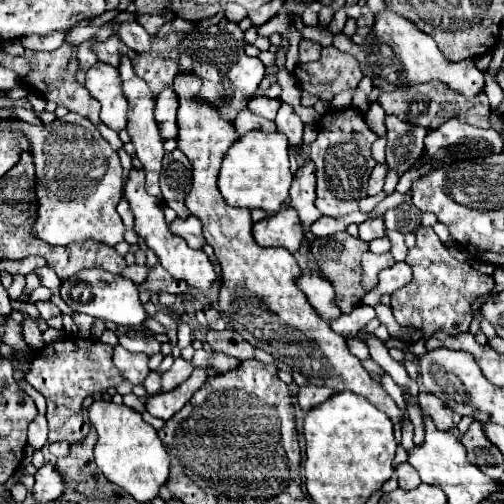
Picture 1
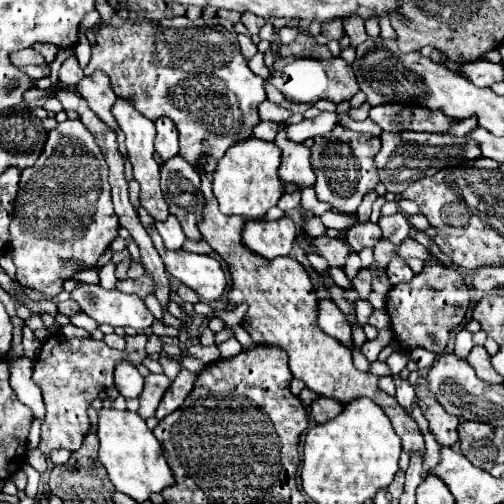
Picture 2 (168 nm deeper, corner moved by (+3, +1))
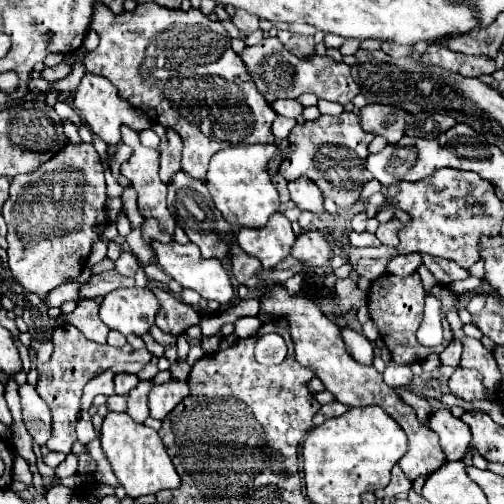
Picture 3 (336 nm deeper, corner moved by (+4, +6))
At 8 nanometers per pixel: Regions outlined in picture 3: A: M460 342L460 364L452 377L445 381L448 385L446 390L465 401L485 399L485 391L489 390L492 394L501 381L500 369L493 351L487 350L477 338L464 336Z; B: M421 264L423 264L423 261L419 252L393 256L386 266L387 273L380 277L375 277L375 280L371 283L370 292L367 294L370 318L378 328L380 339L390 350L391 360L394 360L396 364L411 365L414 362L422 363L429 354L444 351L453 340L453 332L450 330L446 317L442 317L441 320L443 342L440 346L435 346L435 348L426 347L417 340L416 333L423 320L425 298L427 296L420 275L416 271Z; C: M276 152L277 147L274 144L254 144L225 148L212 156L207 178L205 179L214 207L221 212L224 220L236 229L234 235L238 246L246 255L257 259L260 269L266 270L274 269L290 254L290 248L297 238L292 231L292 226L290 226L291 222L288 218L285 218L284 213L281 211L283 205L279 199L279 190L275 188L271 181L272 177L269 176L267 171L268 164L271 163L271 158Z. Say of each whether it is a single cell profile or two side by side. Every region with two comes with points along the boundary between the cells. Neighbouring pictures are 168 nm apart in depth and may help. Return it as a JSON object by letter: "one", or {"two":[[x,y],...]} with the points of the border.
{"A":{"two":[[459,367],[476,370],[481,377],[481,382],[487,389]]},"B":{"two":[[416,272],[414,271],[404,276],[387,273]]},"C":{"two":[[281,211],[275,212],[262,227],[239,226],[235,228]]}}

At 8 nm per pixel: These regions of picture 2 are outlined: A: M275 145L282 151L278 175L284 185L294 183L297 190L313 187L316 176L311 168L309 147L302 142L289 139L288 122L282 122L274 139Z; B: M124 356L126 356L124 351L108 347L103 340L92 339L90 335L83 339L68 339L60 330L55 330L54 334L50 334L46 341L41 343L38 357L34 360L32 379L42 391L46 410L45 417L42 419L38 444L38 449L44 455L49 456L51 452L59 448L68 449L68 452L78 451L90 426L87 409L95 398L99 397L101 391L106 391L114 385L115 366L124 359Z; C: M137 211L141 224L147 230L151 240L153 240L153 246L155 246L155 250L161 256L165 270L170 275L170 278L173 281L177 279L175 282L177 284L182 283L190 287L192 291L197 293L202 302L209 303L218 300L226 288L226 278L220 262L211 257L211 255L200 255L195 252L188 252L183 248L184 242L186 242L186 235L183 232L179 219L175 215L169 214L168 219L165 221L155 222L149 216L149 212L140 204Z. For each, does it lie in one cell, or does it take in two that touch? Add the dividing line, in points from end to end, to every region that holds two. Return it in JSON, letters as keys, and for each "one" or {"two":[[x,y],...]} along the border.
{"A":"one","B":"one","C":{"two":[[156,222],[154,224],[155,230],[168,248],[177,249],[182,247]]}}

